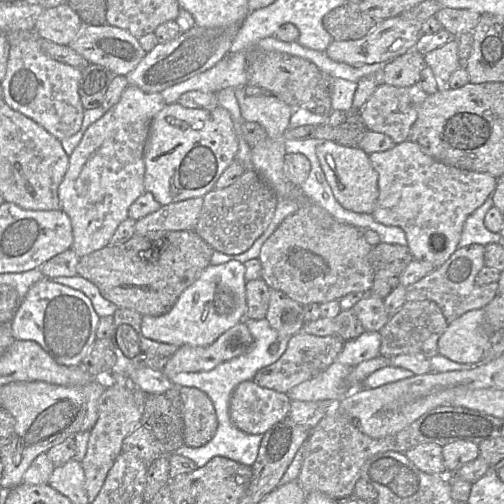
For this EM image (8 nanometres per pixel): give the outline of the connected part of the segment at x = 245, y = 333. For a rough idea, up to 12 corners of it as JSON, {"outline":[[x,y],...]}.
{"outline":[[240,322],[207,346],[183,345],[162,369],[210,371],[245,354],[253,337]]}

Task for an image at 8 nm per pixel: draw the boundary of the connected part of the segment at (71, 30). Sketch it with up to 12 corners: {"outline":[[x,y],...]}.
{"outline":[[66,3],[44,9],[35,34],[69,45],[83,23]]}

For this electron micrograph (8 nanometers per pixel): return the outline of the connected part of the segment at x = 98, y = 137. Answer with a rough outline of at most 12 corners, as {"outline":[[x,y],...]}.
{"outline":[[128,85],[87,128],[58,187],[79,258],[145,191],[161,93]]}

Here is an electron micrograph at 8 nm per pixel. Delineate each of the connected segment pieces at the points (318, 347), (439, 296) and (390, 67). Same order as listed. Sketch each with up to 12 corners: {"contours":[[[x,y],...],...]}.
{"contours":[[[298,332],[258,386],[287,395],[336,361],[344,341]],[[470,244],[406,287],[447,323],[483,309],[498,283],[477,285],[484,246]],[[411,49],[384,66],[380,83],[415,85],[424,56]]]}

